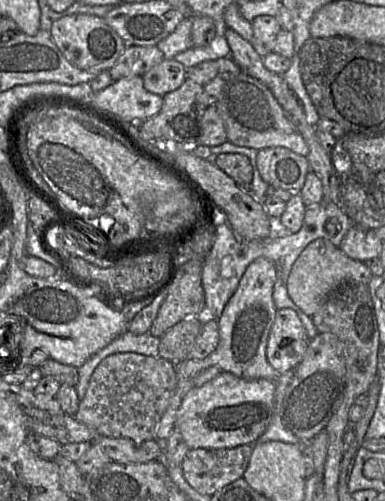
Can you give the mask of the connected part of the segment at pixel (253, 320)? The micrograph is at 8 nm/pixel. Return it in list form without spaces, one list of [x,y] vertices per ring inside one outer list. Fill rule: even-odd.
[[[264,257],[255,259],[245,270],[235,293],[217,320],[219,342],[215,351],[202,360],[188,358],[174,363],[178,382],[169,405],[157,425],[155,438],[157,441],[166,441],[174,430],[176,414],[182,400],[195,387],[194,378],[202,370],[217,366],[223,372],[232,373],[243,379],[277,379],[279,374],[266,357],[268,336],[277,311],[273,302],[275,281],[276,271],[273,262]]]

